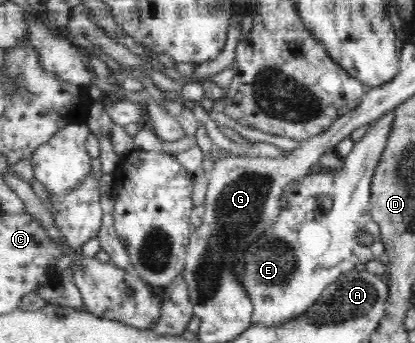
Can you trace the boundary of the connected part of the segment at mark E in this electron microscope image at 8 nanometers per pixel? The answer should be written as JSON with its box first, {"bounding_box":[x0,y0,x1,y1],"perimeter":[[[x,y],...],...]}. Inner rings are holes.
{"bounding_box":[234,110,394,326],"perimeter":[[[390,110],[367,128],[366,134],[355,142],[350,154],[343,158],[344,166],[340,170],[325,170],[320,173],[310,173],[301,179],[292,181],[285,186],[281,203],[283,209],[277,214],[276,222],[268,228],[260,238],[240,258],[234,266],[234,275],[244,284],[244,291],[252,301],[251,324],[264,326],[280,326],[285,321],[294,320],[300,314],[311,309],[319,300],[324,290],[338,280],[344,273],[353,270],[357,264],[379,260],[385,253],[381,242],[381,231],[371,215],[371,184],[372,177],[383,153],[388,133],[394,122],[394,111]],[[368,232],[373,237],[372,245],[362,246],[356,241],[356,234]]]}

